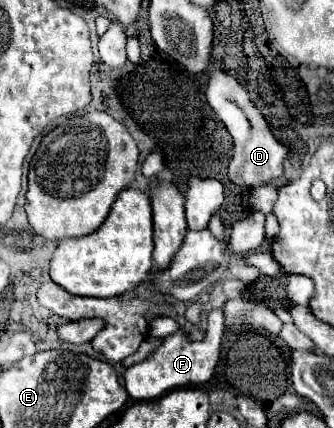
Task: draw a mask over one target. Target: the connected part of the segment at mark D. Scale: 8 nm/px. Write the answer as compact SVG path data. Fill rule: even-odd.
M215 64L209 76L209 86L205 96L209 106L215 112L215 118L221 120L227 132L233 136L233 158L229 162L229 180L237 186L257 188L273 178L279 178L283 174L283 160L287 158L289 150L275 140L267 120L251 102L249 92L243 88L243 84L235 76L227 74L219 64ZM259 180L265 180L265 182L259 182Z

